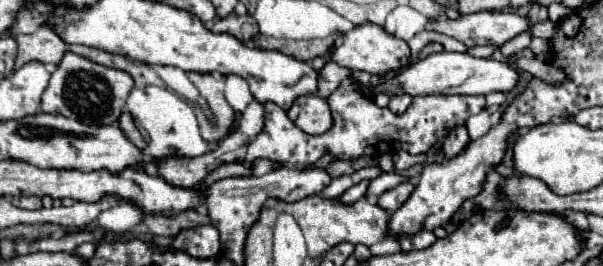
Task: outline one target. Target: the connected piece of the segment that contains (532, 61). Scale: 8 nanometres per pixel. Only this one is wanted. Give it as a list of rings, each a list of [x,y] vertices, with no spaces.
[[[510,56],[510,60],[514,60],[514,66],[522,72],[530,72],[532,76],[544,78],[546,82],[560,82],[560,74],[556,74],[556,70],[552,70],[552,66],[548,66],[546,62],[540,62],[538,58]]]

